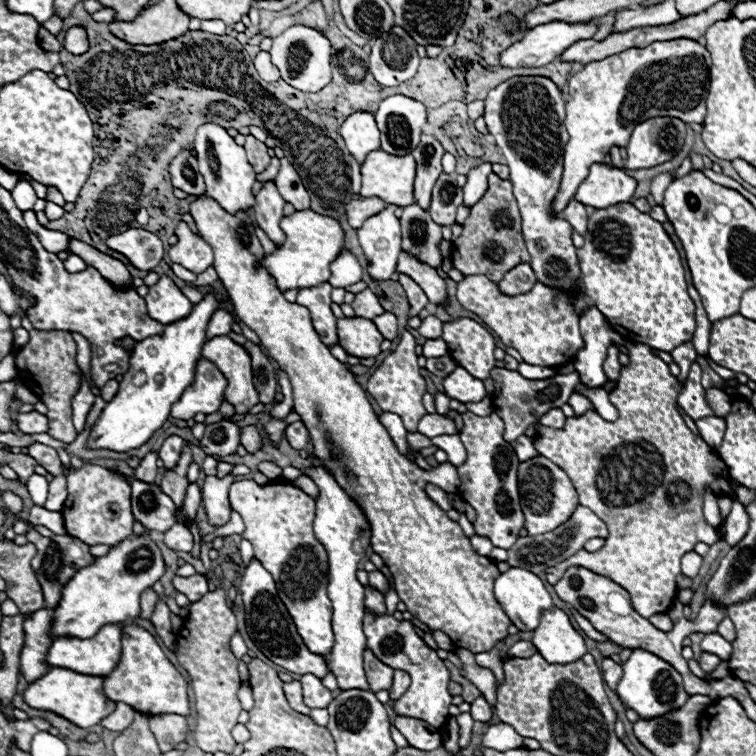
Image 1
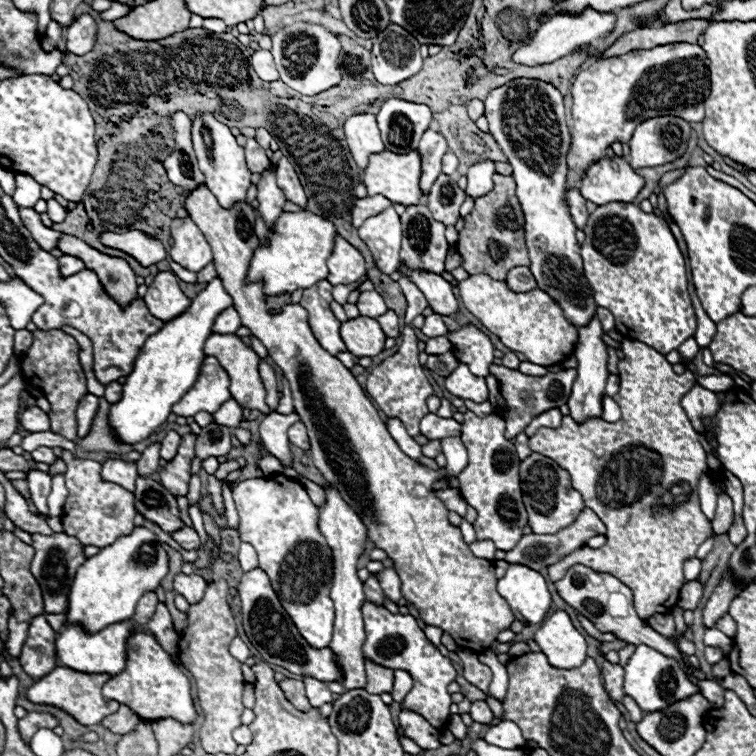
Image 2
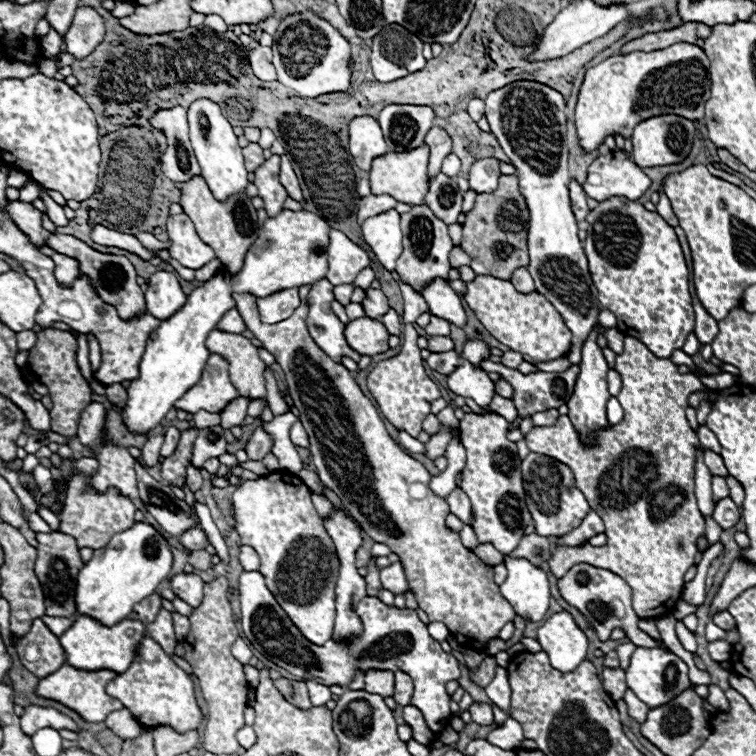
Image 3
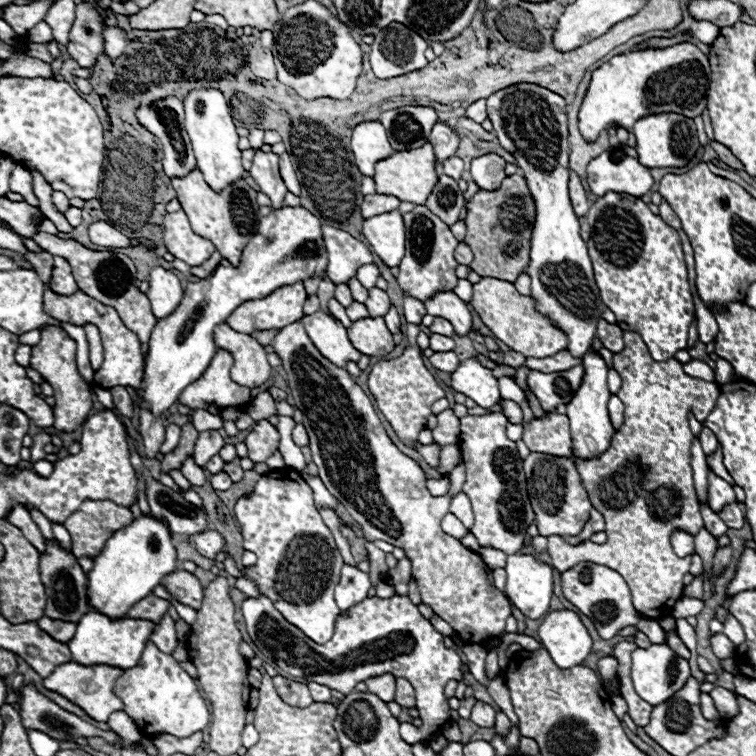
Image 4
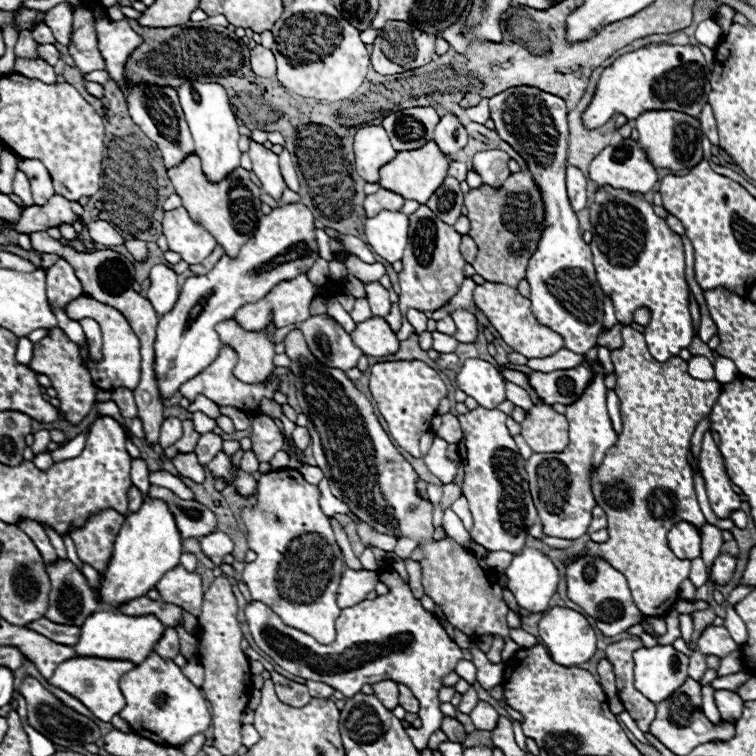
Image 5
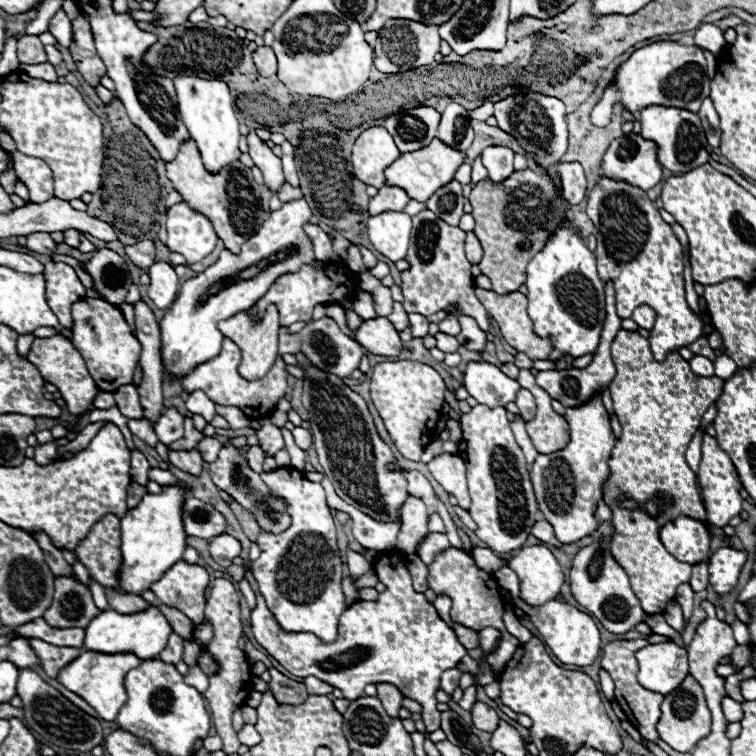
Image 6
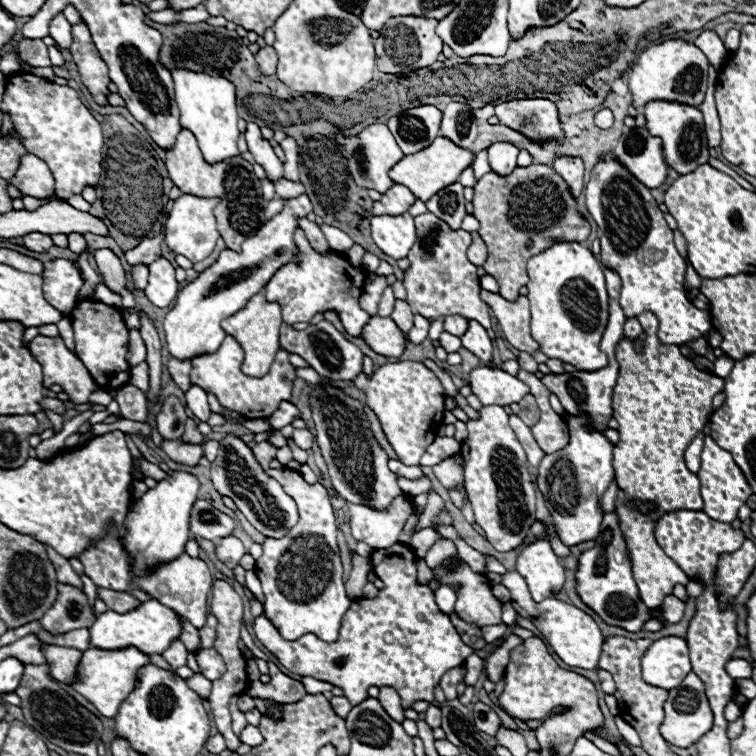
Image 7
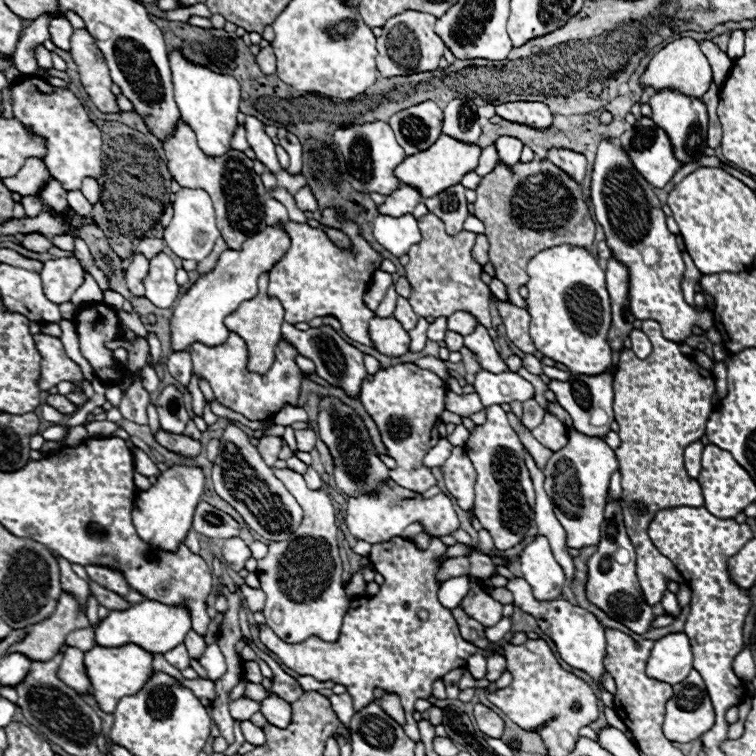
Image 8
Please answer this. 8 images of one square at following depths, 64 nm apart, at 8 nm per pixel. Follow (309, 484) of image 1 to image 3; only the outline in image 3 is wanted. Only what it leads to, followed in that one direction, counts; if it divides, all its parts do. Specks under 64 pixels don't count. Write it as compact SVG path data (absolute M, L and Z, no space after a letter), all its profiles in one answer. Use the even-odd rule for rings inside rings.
M312 492L312 500L314 500L314 506L316 506L318 514L320 514L322 518L328 518L330 512L332 512L332 504L330 504L330 500L326 500L326 498L322 498L322 496L314 492Z

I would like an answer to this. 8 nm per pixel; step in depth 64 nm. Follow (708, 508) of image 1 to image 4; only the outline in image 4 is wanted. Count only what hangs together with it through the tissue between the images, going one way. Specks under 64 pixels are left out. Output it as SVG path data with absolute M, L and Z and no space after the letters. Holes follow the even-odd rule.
M696 436L691 447L692 455L692 470L694 484L696 484L696 490L698 490L698 498L700 500L706 500L706 494L708 494L708 472L706 472L706 456L702 452L702 447Z

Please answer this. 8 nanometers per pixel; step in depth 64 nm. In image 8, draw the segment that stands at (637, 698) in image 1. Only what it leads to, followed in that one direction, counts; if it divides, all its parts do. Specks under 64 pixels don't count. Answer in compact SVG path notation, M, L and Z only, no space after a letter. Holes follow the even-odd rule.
M672 632L654 642L648 658L648 676L678 684L692 670L692 646L684 632Z

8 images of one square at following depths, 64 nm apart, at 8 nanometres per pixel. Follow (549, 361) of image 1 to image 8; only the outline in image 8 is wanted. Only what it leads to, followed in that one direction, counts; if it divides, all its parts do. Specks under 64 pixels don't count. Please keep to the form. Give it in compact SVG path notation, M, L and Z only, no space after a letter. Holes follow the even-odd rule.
M496 300L496 306L498 306L498 312L500 312L502 320L504 320L506 334L512 340L512 344L518 346L526 354L534 354L536 348L534 348L534 342L532 342L532 338L528 334L528 324L530 324L528 310L526 308L518 308L514 304L498 302L498 300Z

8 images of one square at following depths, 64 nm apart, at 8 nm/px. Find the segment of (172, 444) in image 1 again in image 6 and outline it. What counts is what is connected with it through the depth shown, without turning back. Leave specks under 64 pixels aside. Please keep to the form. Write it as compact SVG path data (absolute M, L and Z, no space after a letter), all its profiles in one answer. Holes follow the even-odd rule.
M170 406L158 418L158 422L156 422L154 428L156 428L158 440L168 446L168 444L172 444L172 442L176 442L176 440L182 438L182 434L184 434L184 416L174 406Z

